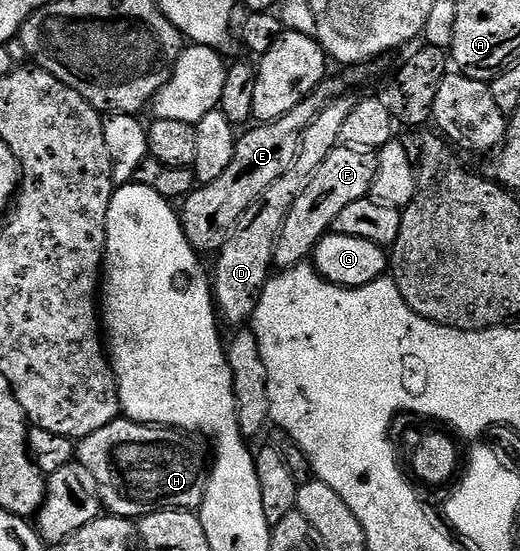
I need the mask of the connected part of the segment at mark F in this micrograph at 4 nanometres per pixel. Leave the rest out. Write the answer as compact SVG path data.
M341 145L334 147L332 153L324 157L324 165L320 165L320 169L312 173L308 189L294 198L294 204L288 209L288 217L284 217L284 225L274 246L273 266L285 269L307 262L313 256L315 245L333 228L336 217L340 217L340 213L344 213L348 205L371 194L375 170L375 160L367 152Z

